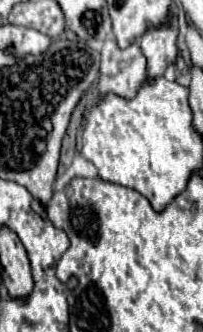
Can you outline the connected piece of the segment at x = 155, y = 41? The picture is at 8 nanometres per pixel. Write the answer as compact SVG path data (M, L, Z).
M171 16L169 26L147 30L139 38L139 48L147 58L147 80L163 76L165 68L175 62L177 56L177 18Z

